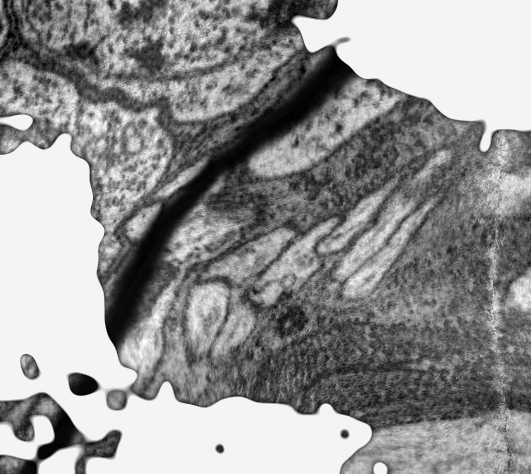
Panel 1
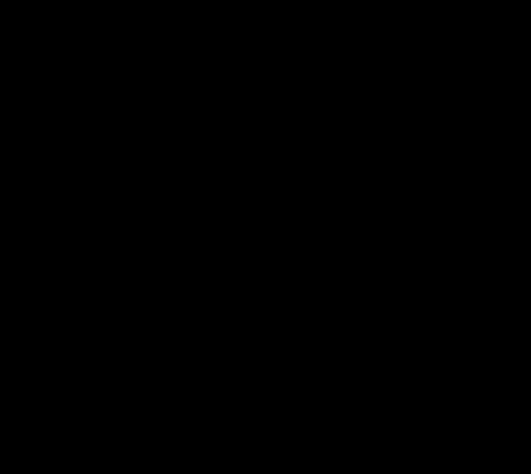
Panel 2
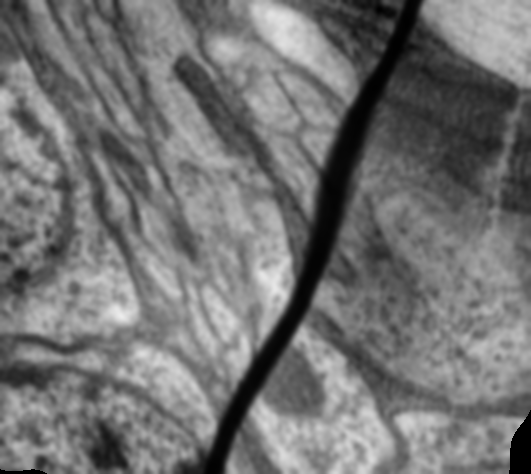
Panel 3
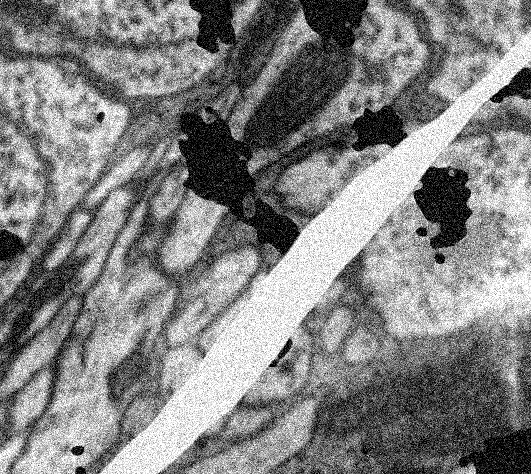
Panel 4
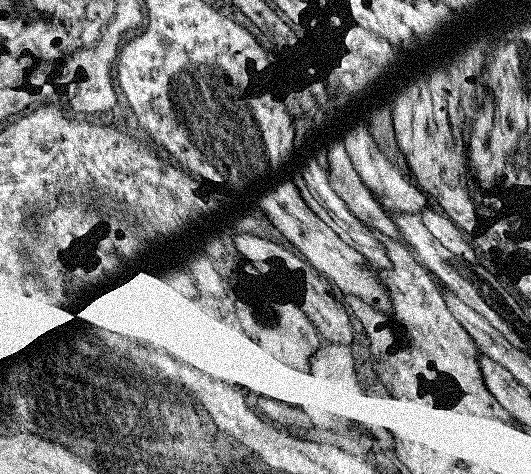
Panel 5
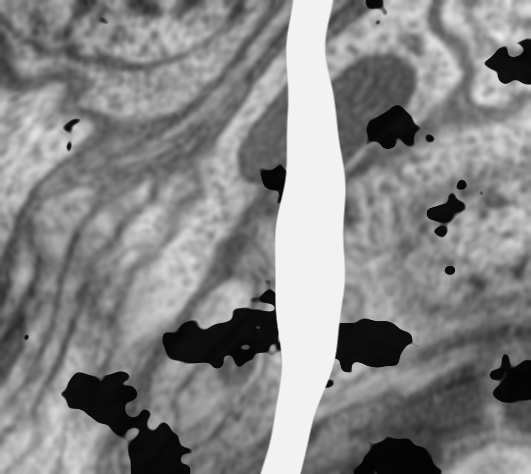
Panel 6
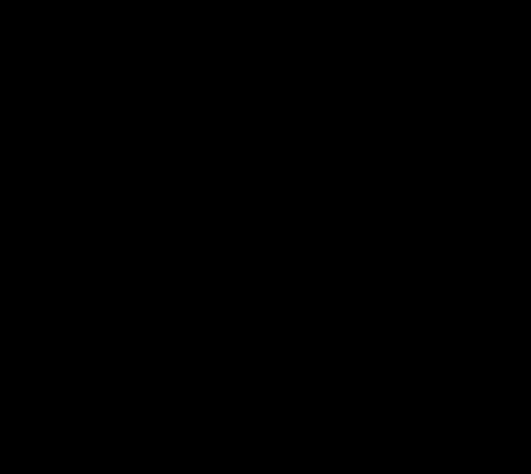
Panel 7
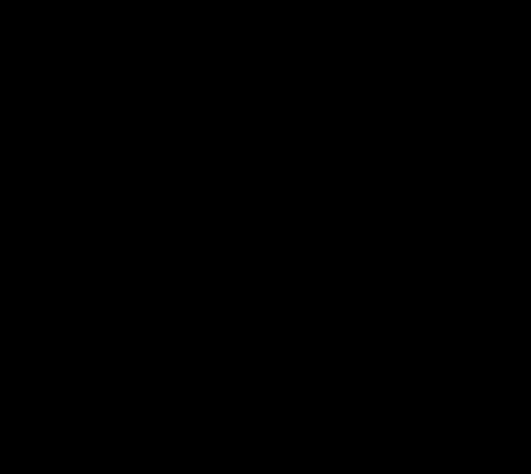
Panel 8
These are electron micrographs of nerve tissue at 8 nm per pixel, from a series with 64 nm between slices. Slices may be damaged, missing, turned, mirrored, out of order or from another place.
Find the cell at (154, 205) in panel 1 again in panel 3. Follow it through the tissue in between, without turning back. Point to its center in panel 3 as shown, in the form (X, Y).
(117, 205)

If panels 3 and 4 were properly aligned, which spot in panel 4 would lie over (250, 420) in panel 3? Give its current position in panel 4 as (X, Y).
(291, 31)

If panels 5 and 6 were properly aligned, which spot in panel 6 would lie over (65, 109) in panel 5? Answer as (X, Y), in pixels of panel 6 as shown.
(525, 109)

